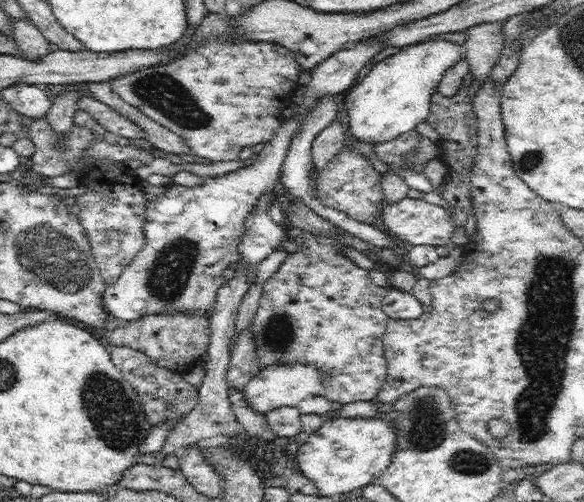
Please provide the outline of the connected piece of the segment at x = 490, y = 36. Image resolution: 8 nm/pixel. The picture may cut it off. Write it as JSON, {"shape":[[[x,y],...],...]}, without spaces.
{"shape":[[[483,23],[466,30],[464,56],[474,76],[474,87],[490,78],[503,50],[502,23]]]}

